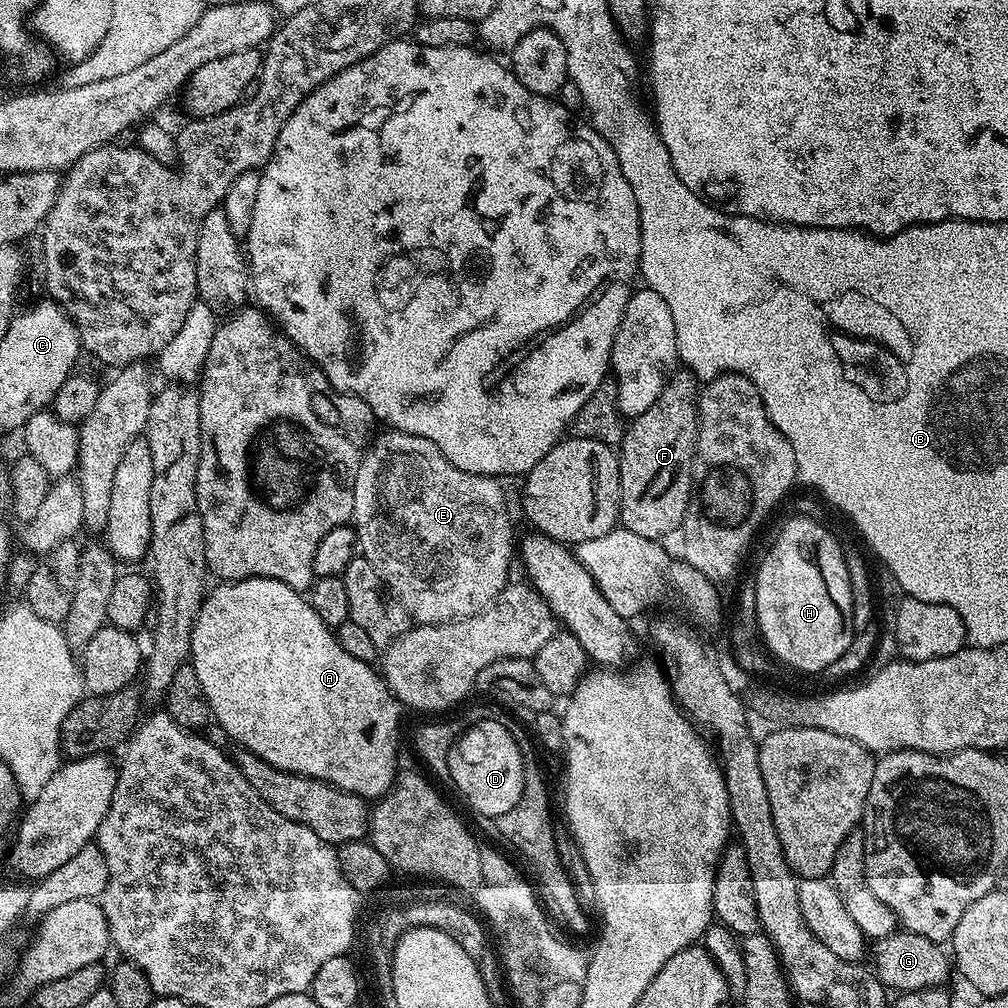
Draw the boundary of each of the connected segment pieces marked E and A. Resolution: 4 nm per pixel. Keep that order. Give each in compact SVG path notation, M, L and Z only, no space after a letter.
M388 430L385 433L385 436L378 437L379 435L377 435L374 443L365 451L364 460L360 463L360 469L354 482L352 520L356 529L359 551L372 563L374 570L379 574L381 580L384 581L389 593L400 601L400 605L408 611L409 617L417 625L449 624L454 619L454 616L458 620L469 616L468 608L460 608L457 612L452 612L452 588L458 587L460 580L466 579L468 575L468 580L472 583L471 611L481 612L510 583L508 567L511 566L512 560L514 564L512 520L508 517L508 504L504 501L503 490L500 489L501 481L491 476L479 476L478 474L470 474L466 470L458 470L458 466L454 466L454 462L450 462L445 458L442 450L438 450L438 446L434 446L434 442L430 442L426 438L418 438L414 434L406 434L405 432L395 430Z
M246 577L244 580L217 583L217 588L207 593L196 615L190 638L192 655L190 663L194 674L198 674L198 682L202 682L202 694L208 703L211 719L221 724L226 734L240 743L241 749L255 754L270 766L283 772L293 772L299 776L309 776L315 780L325 780L335 788L352 792L365 798L379 798L391 787L398 775L396 768L396 747L400 744L400 712L402 705L392 695L388 685L384 683L383 675L373 665L358 662L351 654L346 654L342 646L338 646L336 633L328 627L318 614L314 614L311 603L299 591L291 589L286 582L276 581L270 577Z

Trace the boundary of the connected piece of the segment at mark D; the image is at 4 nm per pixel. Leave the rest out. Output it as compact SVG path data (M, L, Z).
M479 720L470 725L453 742L449 750L451 787L464 795L464 800L480 816L495 818L514 810L522 798L524 762L518 742L500 720Z

